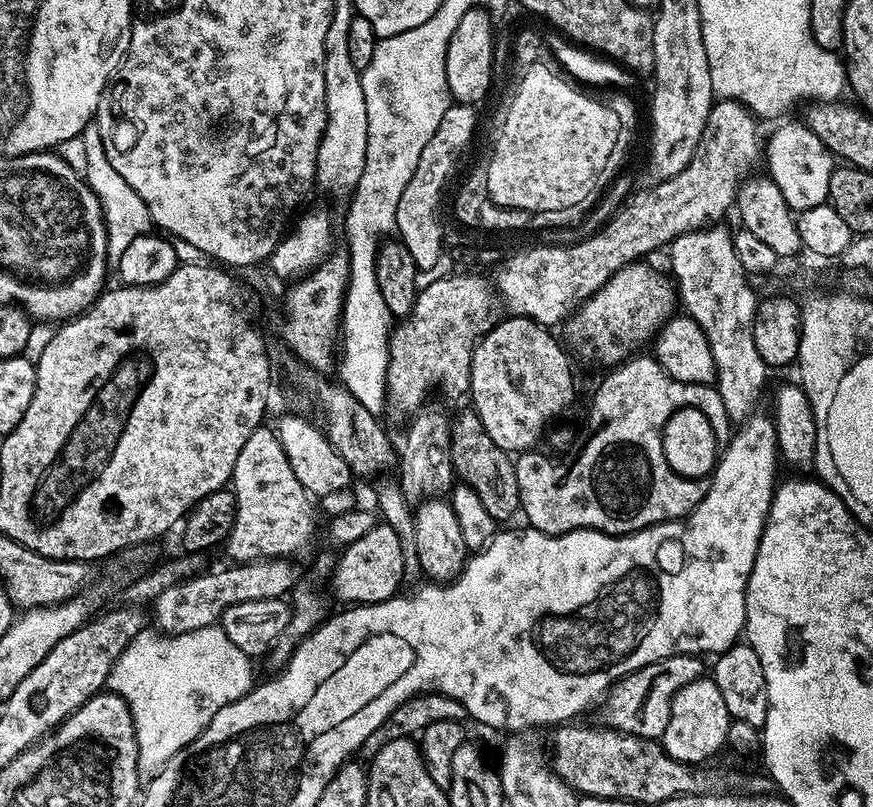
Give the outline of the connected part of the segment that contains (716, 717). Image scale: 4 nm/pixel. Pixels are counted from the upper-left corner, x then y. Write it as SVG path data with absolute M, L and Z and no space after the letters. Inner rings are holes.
M701 678L690 682L678 694L670 710L670 722L666 726L662 743L664 753L683 764L703 765L716 751L728 742L728 725L730 717L726 702L722 702L722 693L710 678ZM704 760L704 761L703 761Z

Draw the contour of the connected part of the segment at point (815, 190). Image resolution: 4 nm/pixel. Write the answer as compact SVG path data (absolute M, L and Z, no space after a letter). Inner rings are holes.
M803 122L784 124L766 140L767 175L782 190L782 198L799 214L818 207L829 199L830 176L834 169L834 155Z

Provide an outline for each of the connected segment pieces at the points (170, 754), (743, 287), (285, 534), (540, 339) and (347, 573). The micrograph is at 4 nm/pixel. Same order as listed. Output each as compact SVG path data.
M220 626L198 628L189 632L161 634L143 630L129 642L108 676L107 691L115 692L128 703L134 722L138 746L138 766L145 777L151 778L190 742L210 726L214 714L230 702L242 698L254 687L250 657L238 649Z
M708 226L699 232L687 232L672 241L672 272L678 298L684 302L683 311L702 326L706 338L710 342L710 350L714 353L716 366L715 389L720 393L722 406L726 406L729 421L743 422L757 411L756 403L760 400L760 387L768 380L770 369L762 362L762 354L758 354L758 346L754 346L754 318L758 295L751 288L750 277L745 272L738 254L734 250L733 233L727 232L724 226Z
M258 427L254 434L250 434L250 438L246 438L246 446L242 446L238 453L238 462L234 462L231 483L236 494L236 521L232 533L228 535L226 549L228 548L233 561L296 558L296 555L311 542L312 534L316 530L316 516L318 517L313 497L304 489L302 482L298 482L286 458L286 450L282 450L282 442L271 427Z
M509 315L507 319L493 324L491 330L476 341L470 370L470 397L471 407L486 426L486 434L490 434L490 438L494 438L496 445L504 452L519 454L535 449L539 445L536 443L541 442L549 431L551 420L571 406L576 396L576 384L572 381L572 364L568 361L569 353L565 345L560 345L545 325L525 316Z
M377 523L376 527L370 530L370 534L358 538L341 552L344 553L339 553L330 577L338 599L356 604L377 604L401 591L404 584L401 543L388 524Z

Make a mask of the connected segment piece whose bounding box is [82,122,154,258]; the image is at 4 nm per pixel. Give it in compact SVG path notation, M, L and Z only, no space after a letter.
M95 122L88 124L82 133L84 140L84 168L83 175L92 193L100 199L100 208L104 211L104 227L108 229L108 255L119 258L122 250L134 242L134 238L147 236L153 231L154 225L150 218L150 210L146 210L146 202L134 194L132 187L126 183L126 178L110 166L110 158L106 158L106 146L102 142L102 134L98 134Z

